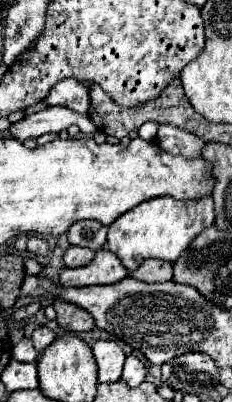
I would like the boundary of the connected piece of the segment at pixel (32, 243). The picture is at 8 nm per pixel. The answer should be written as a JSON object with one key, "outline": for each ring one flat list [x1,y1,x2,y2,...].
{"outline":[[33,235,27,239,27,253,33,253,33,255,47,255,49,253,49,243,43,241,41,237]]}

